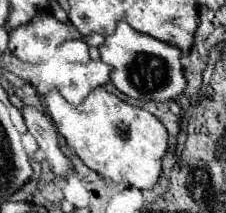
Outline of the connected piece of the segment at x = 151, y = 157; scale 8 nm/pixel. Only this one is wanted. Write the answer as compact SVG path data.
M104 87L94 89L78 107L70 105L54 89L46 95L46 107L70 149L104 179L126 179L138 189L152 189L156 185L162 173L162 157L168 149L168 131L152 113L120 101Z

